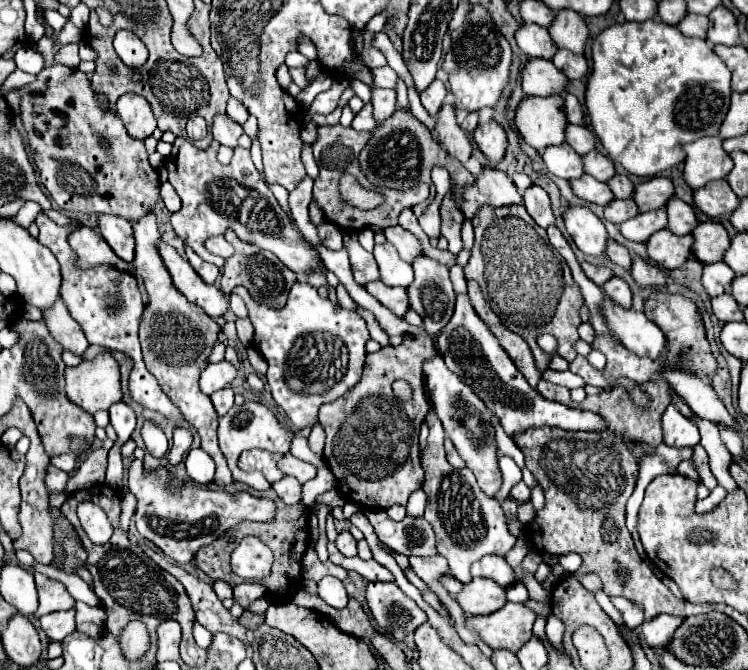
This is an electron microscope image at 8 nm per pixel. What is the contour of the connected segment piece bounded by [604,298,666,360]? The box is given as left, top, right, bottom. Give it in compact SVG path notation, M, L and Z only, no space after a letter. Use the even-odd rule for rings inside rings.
M604 298L604 318L608 318L608 326L612 326L612 332L622 338L620 342L636 356L652 360L658 360L662 356L666 338L662 330L646 318L644 312L612 306L612 302Z

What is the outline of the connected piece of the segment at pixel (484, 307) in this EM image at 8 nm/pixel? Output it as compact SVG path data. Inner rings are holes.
M468 282L468 296L470 296L470 302L472 302L476 314L482 318L484 324L488 324L490 332L498 338L500 346L502 346L502 348L506 350L506 354L512 358L512 362L514 362L516 368L522 372L522 376L526 378L526 382L536 390L538 382L542 380L542 372L536 368L534 356L532 356L528 344L526 344L520 336L512 334L512 332L500 322L500 318L498 318L498 316L490 310L490 306L486 304L486 300L484 300L484 296L482 296L482 292L480 292L480 288L478 288L476 282Z

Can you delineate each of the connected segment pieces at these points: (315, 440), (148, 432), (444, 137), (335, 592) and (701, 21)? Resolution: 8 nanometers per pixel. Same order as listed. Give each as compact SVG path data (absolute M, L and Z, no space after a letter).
M316 424L308 436L308 444L310 444L310 450L318 456L322 456L322 450L324 450L324 430L320 424Z
M146 422L142 428L142 438L146 444L146 450L156 458L160 458L168 451L168 440L160 428L156 428L154 424Z
M446 102L436 118L436 138L440 146L458 162L466 162L472 154L472 144L464 130L458 126L456 116L454 116L454 106Z
M324 576L318 582L318 596L332 608L344 608L348 604L348 594L344 584L334 576Z
M686 14L684 20L678 24L678 30L680 30L684 36L706 38L708 18L706 18L706 16L696 16L696 14Z

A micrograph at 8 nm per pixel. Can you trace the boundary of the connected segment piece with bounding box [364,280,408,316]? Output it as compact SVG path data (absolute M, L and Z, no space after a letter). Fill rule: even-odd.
M380 280L368 282L364 286L378 302L382 302L388 310L392 310L396 316L404 316L408 310L408 298L406 298L406 288L392 288L384 286Z

